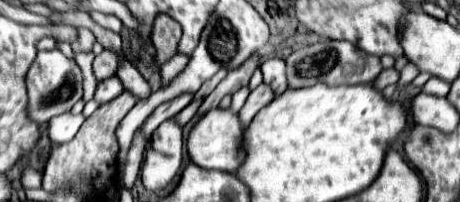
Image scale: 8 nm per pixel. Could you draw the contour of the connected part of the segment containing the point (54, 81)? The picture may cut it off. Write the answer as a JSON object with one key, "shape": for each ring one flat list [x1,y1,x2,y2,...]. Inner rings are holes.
{"shape":[[43,50,43,52,39,52,35,62,31,64,27,76,25,76,25,84,27,84,27,96,29,96,27,114,37,124,45,124,53,116,69,112,71,106,77,100,81,100,81,96,83,96,81,68,71,58,63,56,59,50]]}

